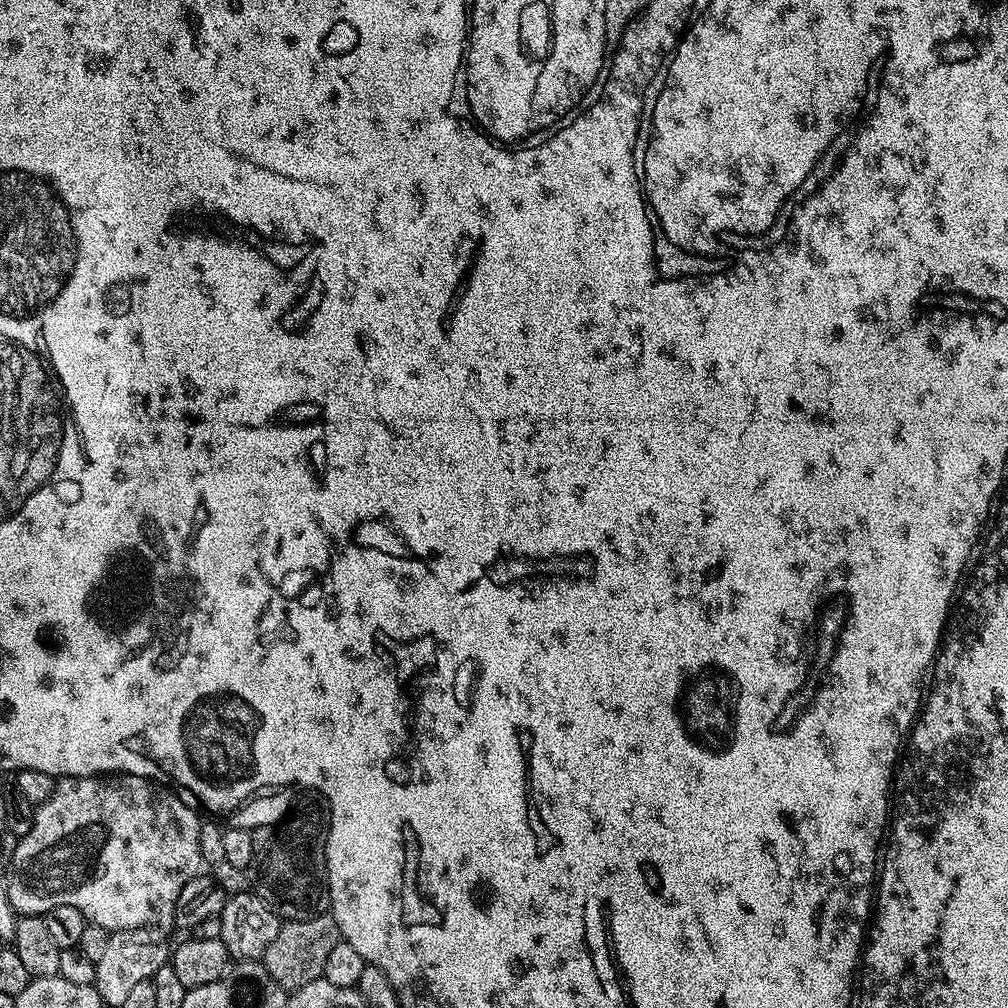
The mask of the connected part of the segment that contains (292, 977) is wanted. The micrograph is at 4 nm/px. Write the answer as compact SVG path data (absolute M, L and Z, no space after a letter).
M325 914L305 920L284 920L274 942L266 946L262 963L270 978L278 982L278 986L285 990L295 990L323 977L326 954L330 954L330 950L334 950L334 946L341 943L341 940L340 931L331 915Z

